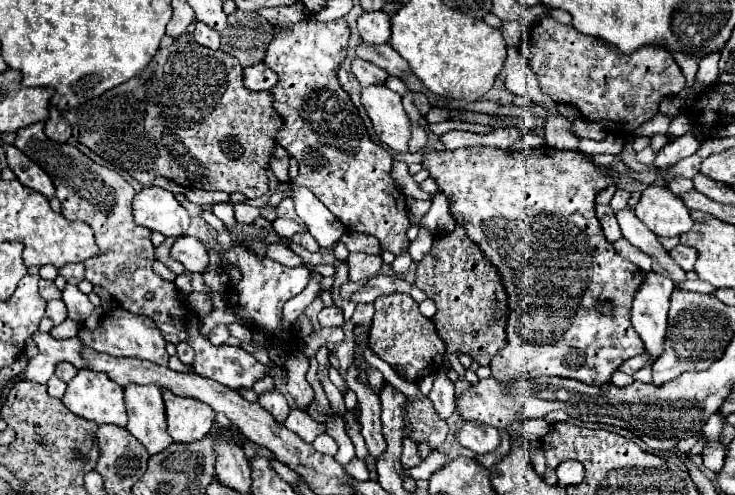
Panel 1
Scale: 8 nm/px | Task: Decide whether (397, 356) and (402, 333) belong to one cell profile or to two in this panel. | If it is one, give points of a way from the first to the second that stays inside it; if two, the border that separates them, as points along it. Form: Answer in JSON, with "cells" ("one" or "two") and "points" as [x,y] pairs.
{"cells":"one","points":[[400,345]]}

